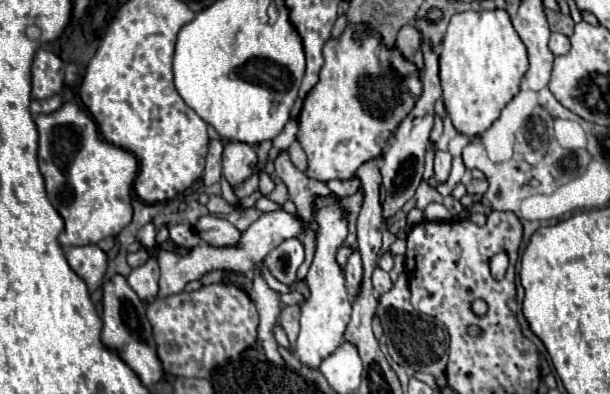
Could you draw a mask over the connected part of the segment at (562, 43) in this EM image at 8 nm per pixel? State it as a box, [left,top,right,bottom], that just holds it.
[549,34,569,56]

